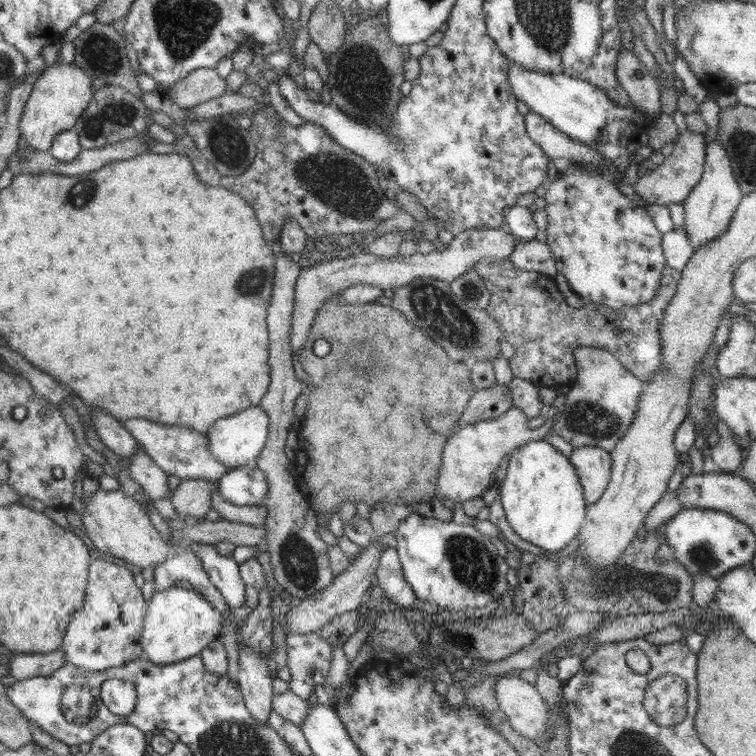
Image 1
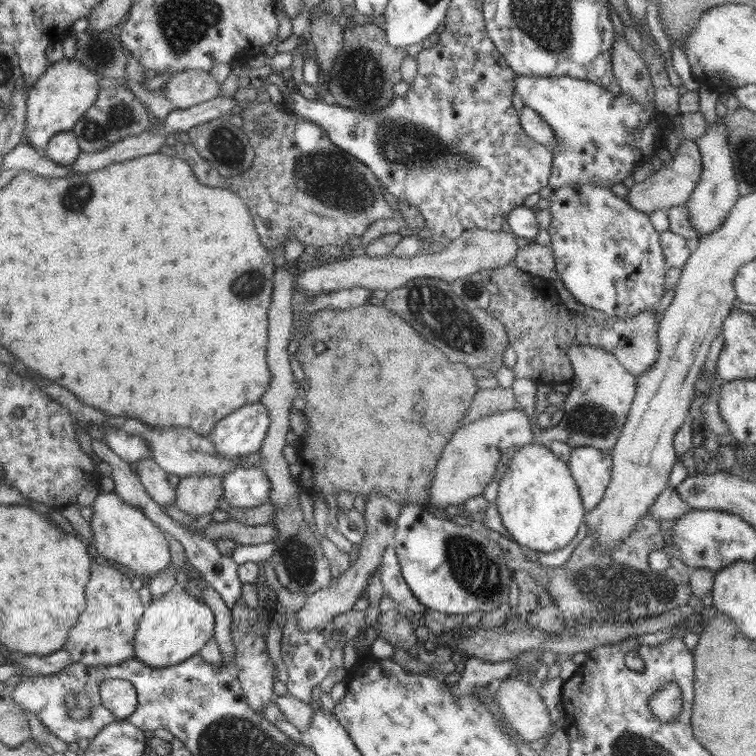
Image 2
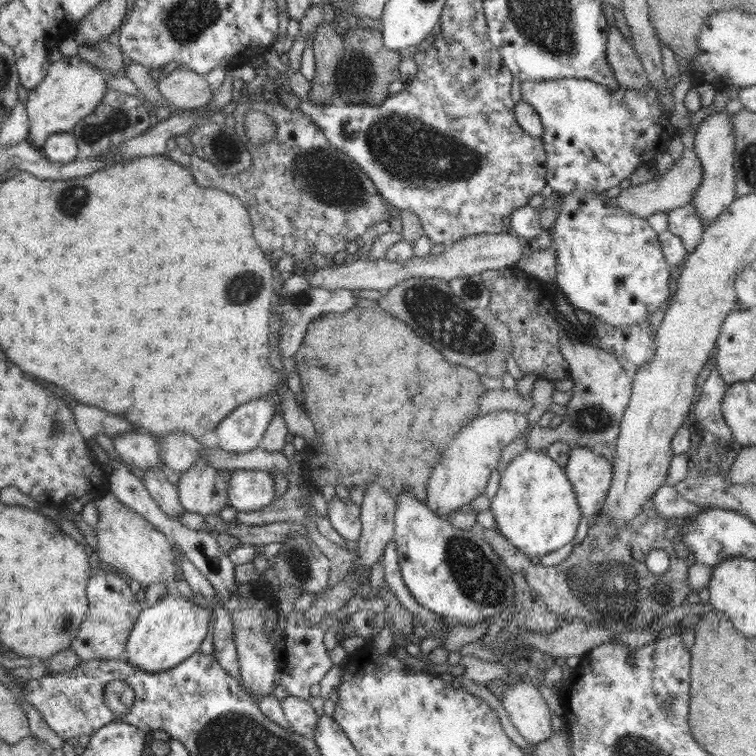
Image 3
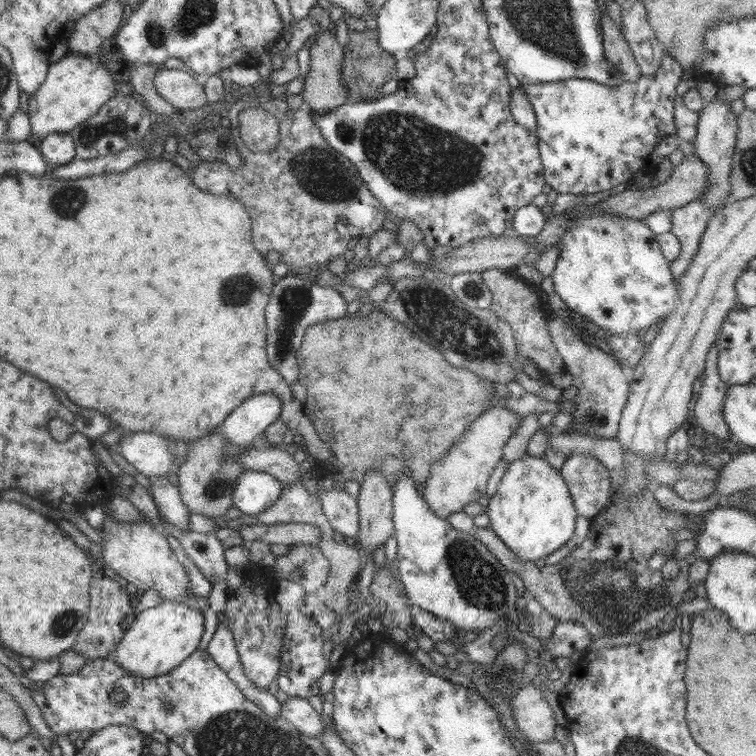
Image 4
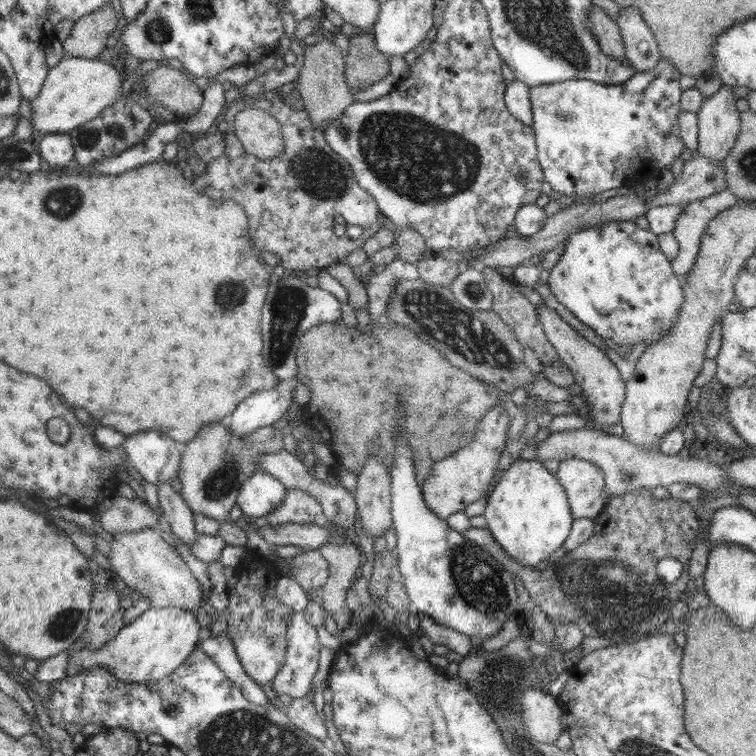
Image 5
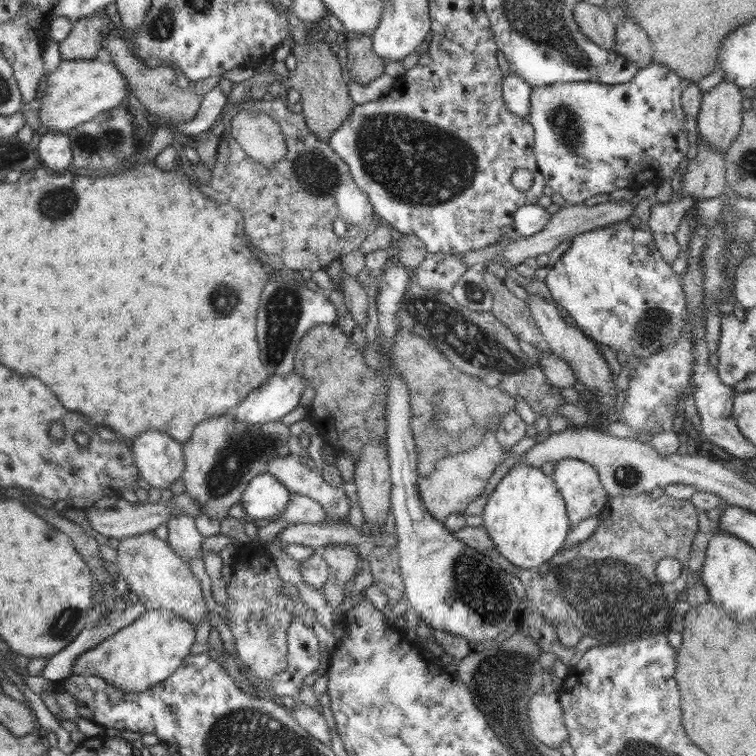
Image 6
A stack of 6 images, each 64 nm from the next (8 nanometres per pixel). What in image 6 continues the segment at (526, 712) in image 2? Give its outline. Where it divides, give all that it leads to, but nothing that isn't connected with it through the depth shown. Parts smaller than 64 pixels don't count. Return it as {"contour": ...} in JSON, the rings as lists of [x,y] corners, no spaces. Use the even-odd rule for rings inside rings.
{"contour":[[[549,689],[537,691],[533,696],[528,698],[527,717],[533,736],[546,746],[554,749],[560,749],[564,741],[568,741],[568,729],[563,721],[563,708],[559,701],[559,693],[552,692]]]}

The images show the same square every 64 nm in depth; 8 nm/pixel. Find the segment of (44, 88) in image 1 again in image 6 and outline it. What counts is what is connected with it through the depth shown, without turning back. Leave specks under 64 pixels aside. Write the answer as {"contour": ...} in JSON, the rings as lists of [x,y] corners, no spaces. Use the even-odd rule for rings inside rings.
{"contour":[[[103,56],[96,59],[61,59],[58,69],[48,72],[45,96],[34,105],[42,124],[40,132],[57,130],[68,134],[75,126],[118,107],[122,101],[130,99],[124,84],[123,74]]]}

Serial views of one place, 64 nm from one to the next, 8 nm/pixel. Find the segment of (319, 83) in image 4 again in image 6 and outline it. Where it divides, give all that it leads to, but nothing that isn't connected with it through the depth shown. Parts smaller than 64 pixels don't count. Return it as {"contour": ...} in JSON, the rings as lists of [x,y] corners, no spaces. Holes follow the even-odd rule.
{"contour":[[[318,35],[306,43],[297,45],[293,54],[297,56],[296,69],[292,72],[292,76],[287,77],[280,84],[287,89],[294,88],[300,92],[302,97],[299,101],[302,102],[306,127],[320,140],[328,143],[332,133],[350,117],[352,109],[357,105],[348,93],[346,79],[342,77],[343,66],[336,54],[331,52],[330,44],[324,44]]]}

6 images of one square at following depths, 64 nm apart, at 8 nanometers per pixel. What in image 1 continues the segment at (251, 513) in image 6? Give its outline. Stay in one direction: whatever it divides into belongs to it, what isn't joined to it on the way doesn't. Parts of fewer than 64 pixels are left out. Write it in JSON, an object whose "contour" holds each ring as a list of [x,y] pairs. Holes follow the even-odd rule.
{"contour":[[[254,464],[229,470],[217,482],[222,498],[238,506],[264,504],[268,495],[268,484],[264,472]]]}

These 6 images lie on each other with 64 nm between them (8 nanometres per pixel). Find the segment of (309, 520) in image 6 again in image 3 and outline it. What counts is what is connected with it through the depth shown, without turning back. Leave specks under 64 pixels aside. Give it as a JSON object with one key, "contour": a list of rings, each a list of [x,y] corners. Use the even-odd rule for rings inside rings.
{"contour":[[[290,462],[288,469],[289,484],[288,492],[284,496],[275,496],[274,500],[254,512],[236,512],[237,522],[248,526],[263,526],[273,524],[274,522],[302,523],[306,522],[306,513],[316,523],[317,530],[327,540],[335,542],[338,546],[353,547],[352,543],[344,539],[329,522],[316,514],[316,509],[312,506],[306,506],[307,493],[303,490],[303,474],[301,464]]]}

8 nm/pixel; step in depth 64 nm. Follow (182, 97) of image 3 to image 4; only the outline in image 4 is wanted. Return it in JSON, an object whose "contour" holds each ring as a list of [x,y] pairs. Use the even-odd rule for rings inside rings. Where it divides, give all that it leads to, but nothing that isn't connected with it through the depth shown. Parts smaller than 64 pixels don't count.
{"contour":[[[157,70],[153,78],[160,96],[182,111],[196,110],[207,104],[204,83],[190,71]]]}

